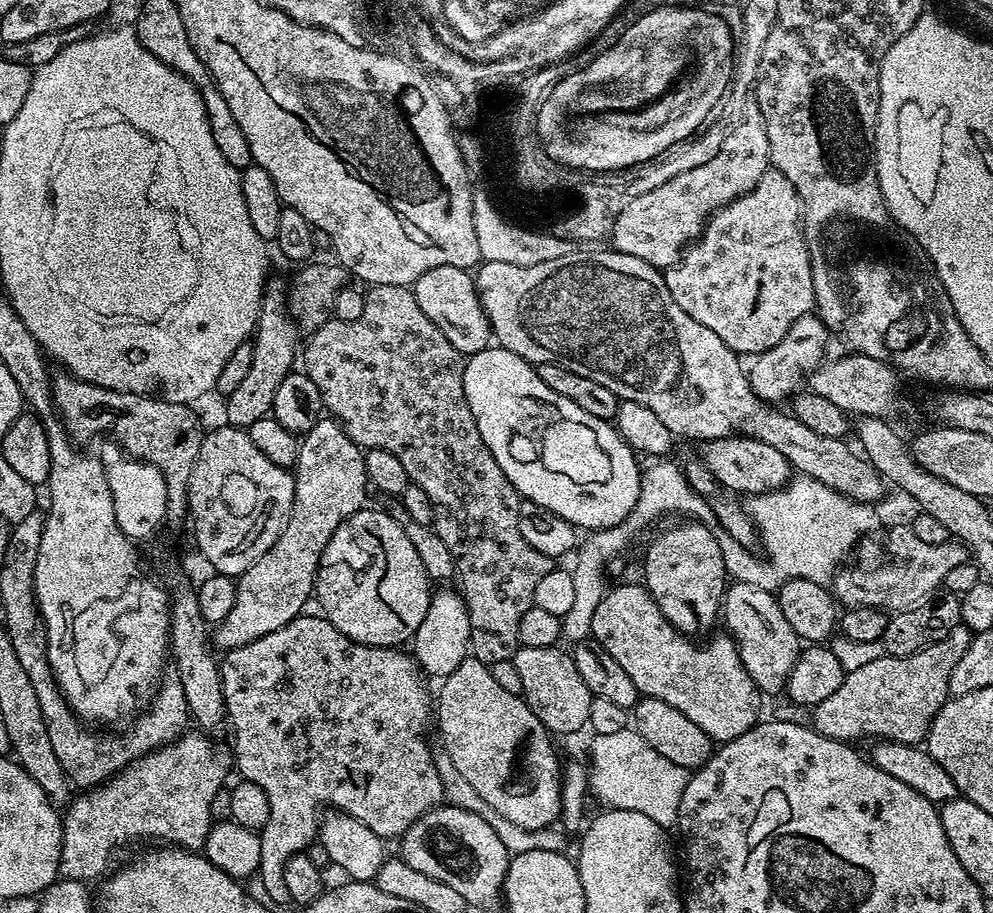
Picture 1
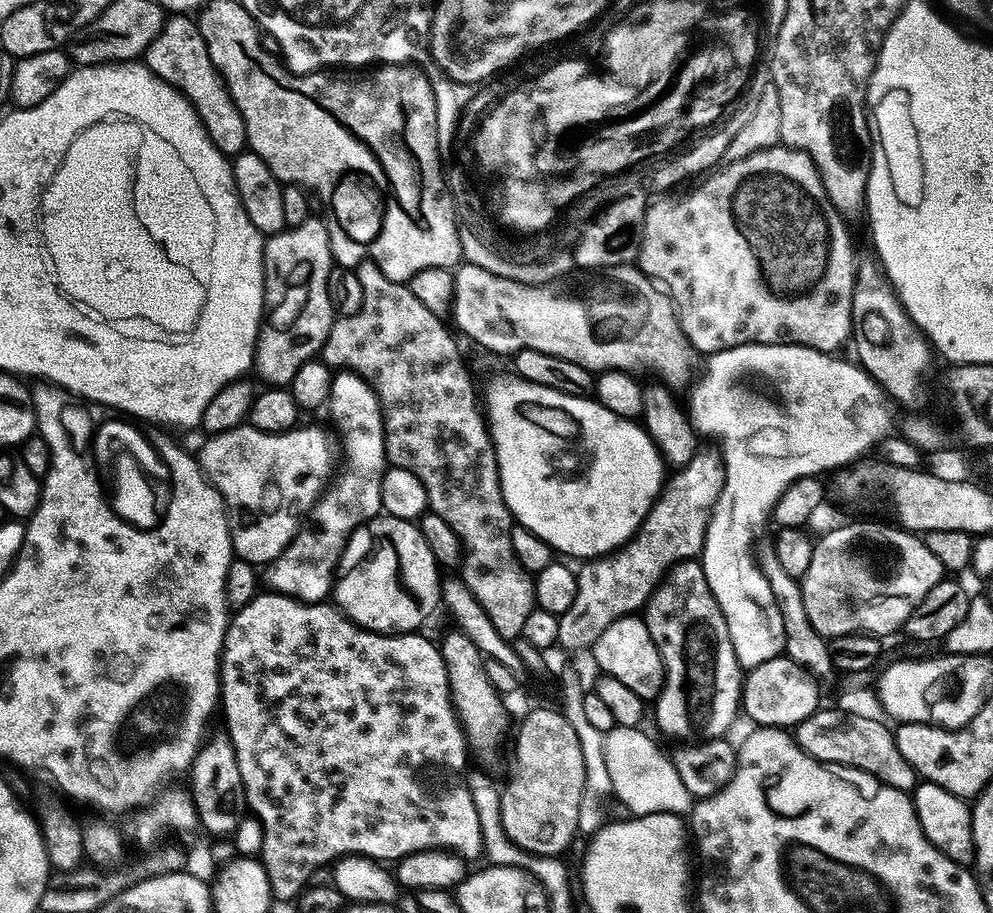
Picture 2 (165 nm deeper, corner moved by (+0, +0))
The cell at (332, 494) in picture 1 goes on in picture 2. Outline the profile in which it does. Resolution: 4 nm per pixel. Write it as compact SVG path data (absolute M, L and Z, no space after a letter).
M340 370L333 375L332 392L328 396L326 412L332 415L332 424L340 435L340 444L344 447L344 465L340 473L331 477L330 483L320 494L320 499L310 509L310 519L303 530L297 531L296 537L278 554L271 564L267 565L268 588L273 593L290 596L301 602L320 602L324 595L334 588L336 567L340 564L340 555L356 527L367 525L368 521L381 515L382 478L386 467L384 455L384 414L380 410L380 400L376 397L371 384L353 372Z

